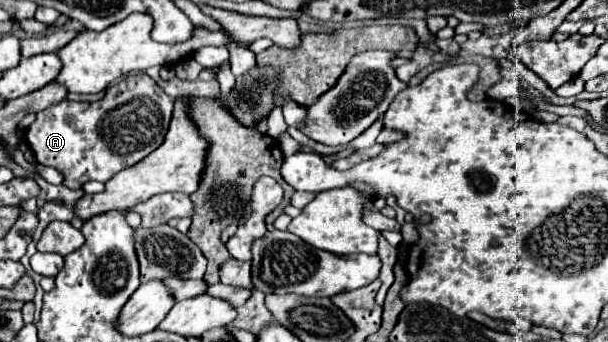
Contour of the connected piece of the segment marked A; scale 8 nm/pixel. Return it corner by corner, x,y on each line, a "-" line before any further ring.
132,74
122,78
118,84
106,88
106,94
98,102
70,102
62,100
56,106
50,106
36,114
34,124
24,132
24,140
30,144
36,162
42,166
52,166
64,176
66,188
82,188
84,182
98,180
108,182
116,172
134,166
150,152
154,152
168,132
172,118
174,100
146,74

